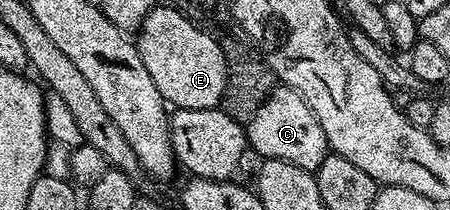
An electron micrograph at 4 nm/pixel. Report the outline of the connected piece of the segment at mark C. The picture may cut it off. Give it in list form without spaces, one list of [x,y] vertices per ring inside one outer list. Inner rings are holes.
[[[284,85],[274,86],[267,101],[259,105],[255,117],[247,124],[247,143],[252,150],[254,147],[261,154],[262,160],[291,161],[291,165],[299,165],[314,173],[323,165],[326,155],[330,154],[323,125],[319,125],[311,105],[303,101],[299,92]]]

